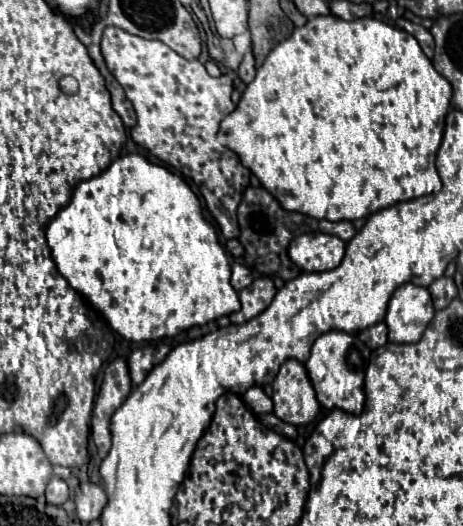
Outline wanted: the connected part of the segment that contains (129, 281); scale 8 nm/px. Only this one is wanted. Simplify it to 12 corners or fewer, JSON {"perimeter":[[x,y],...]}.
{"perimeter":[[140,154],[48,224],[124,340],[240,310],[190,186]]}

